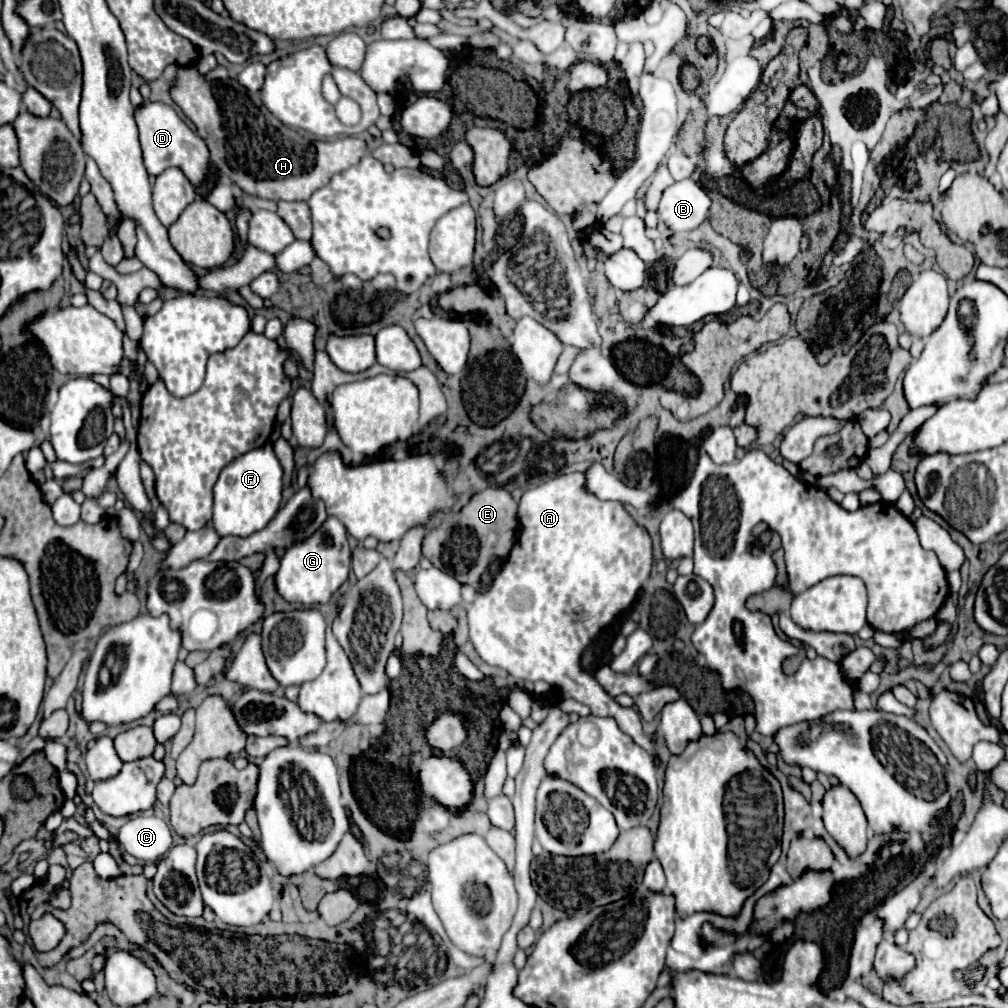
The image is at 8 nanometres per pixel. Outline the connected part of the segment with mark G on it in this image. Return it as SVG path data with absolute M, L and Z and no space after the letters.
M328 517L322 527L310 537L296 541L292 547L284 551L280 557L280 569L274 575L274 587L278 595L290 603L302 605L320 605L330 601L334 591L350 575L350 543L344 525L336 521L336 517Z

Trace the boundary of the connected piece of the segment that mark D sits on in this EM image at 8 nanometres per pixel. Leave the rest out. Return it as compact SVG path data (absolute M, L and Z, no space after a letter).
M148 101L136 107L134 111L136 125L140 131L140 147L144 155L144 165L150 175L158 175L168 167L178 167L184 171L184 175L190 179L192 185L200 185L204 181L206 171L210 169L210 157L208 157L208 147L204 141L192 131L170 105L158 103L158 101Z

